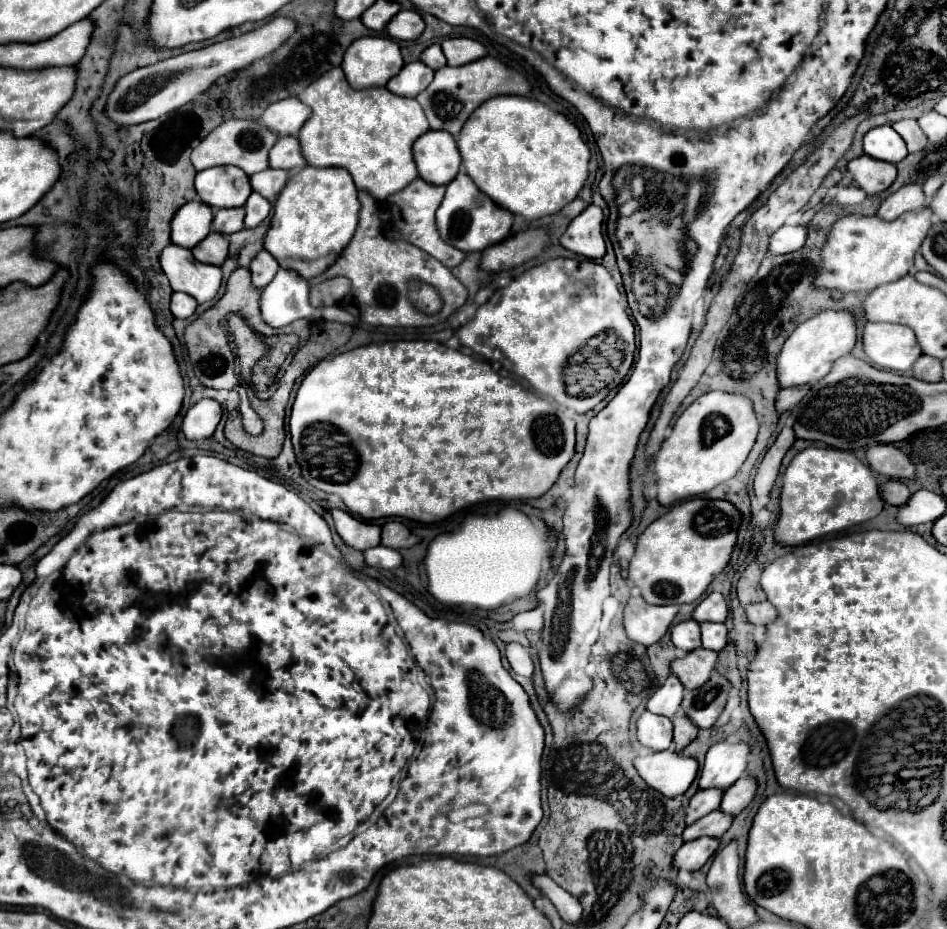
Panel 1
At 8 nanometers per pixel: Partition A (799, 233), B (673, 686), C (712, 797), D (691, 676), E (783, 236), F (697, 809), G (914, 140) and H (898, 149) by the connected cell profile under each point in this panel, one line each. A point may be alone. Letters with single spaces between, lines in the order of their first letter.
A E
B
C F
D
G
H

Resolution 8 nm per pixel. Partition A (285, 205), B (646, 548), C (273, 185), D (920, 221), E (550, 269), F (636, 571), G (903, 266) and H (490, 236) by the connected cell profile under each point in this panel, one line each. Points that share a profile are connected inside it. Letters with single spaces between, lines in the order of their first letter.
A
B F
C
D G
E
H

